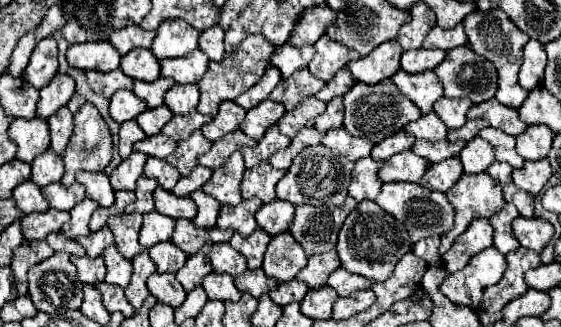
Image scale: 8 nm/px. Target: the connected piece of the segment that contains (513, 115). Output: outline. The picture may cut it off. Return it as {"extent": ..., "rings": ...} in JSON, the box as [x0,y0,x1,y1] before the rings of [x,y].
{"extent":[466,99,526,135],"rings":[[[488,99],[488,101],[484,101],[484,103],[478,103],[478,105],[472,105],[470,109],[468,109],[468,115],[466,115],[468,119],[486,119],[492,127],[496,127],[496,129],[502,129],[504,133],[508,133],[508,135],[520,135],[524,129],[526,129],[526,125],[520,121],[520,117],[518,117],[518,111],[516,109],[510,109],[510,107],[506,107],[506,105],[502,105],[500,101],[496,101],[496,99]]]}

